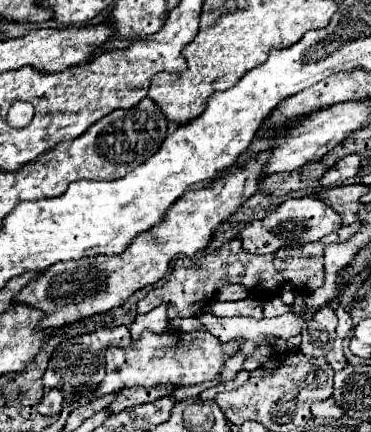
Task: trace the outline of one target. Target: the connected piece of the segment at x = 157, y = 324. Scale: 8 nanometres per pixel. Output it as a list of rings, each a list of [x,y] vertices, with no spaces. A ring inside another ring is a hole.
[[[160,304],[156,306],[152,312],[144,314],[144,316],[136,316],[132,326],[130,326],[130,332],[132,332],[132,338],[138,340],[140,334],[144,330],[152,330],[152,332],[164,332],[166,326],[168,326],[168,316],[166,316],[166,310],[168,310],[168,304]]]

